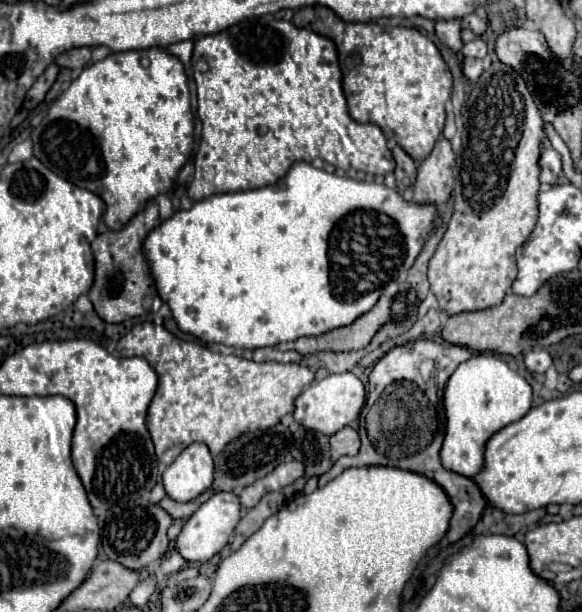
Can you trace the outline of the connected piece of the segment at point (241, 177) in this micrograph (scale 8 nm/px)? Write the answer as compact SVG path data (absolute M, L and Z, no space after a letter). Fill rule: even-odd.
M255 17L235 23L219 33L195 39L193 65L205 59L207 71L193 71L197 85L197 111L203 123L199 157L195 159L195 177L189 185L189 197L201 201L211 193L247 191L277 183L295 161L323 159L333 167L363 171L367 175L393 173L395 161L387 147L383 131L373 123L357 123L347 113L343 95L343 75L335 43L323 35L299 29L289 21L273 17Z

